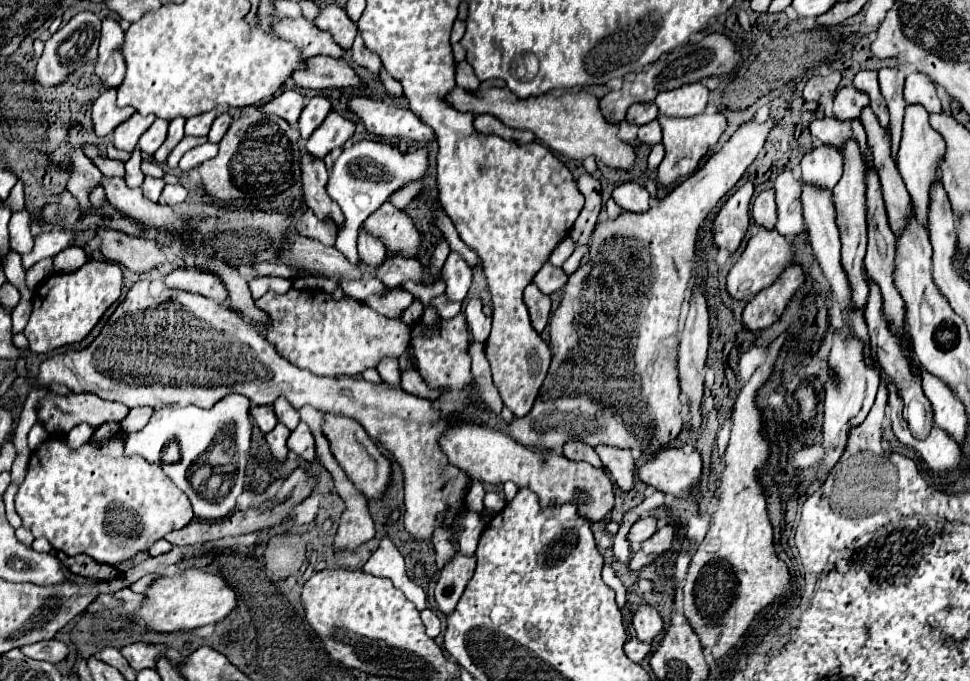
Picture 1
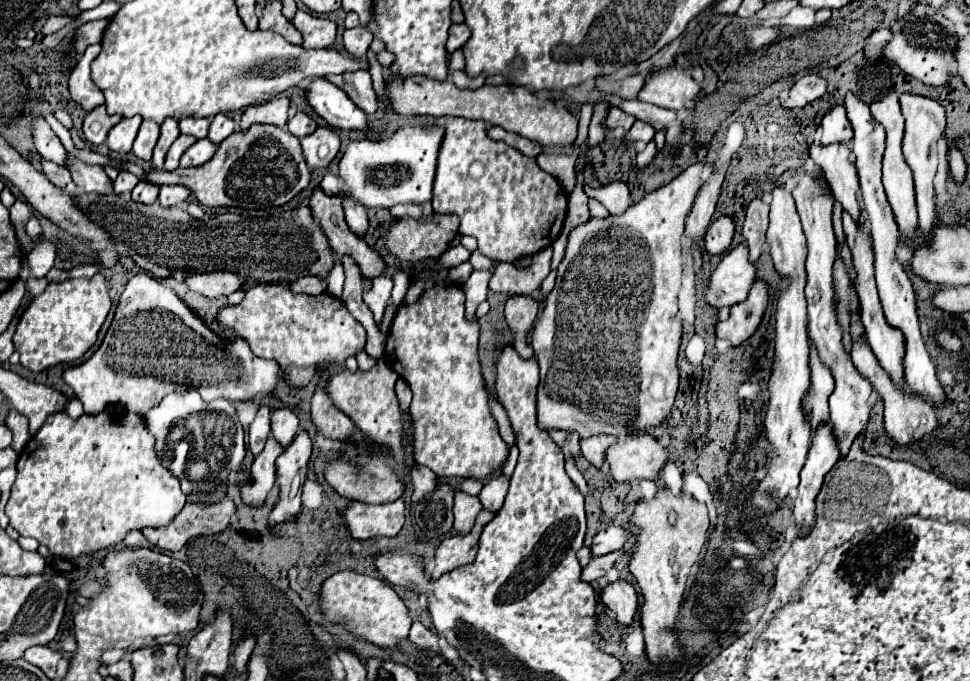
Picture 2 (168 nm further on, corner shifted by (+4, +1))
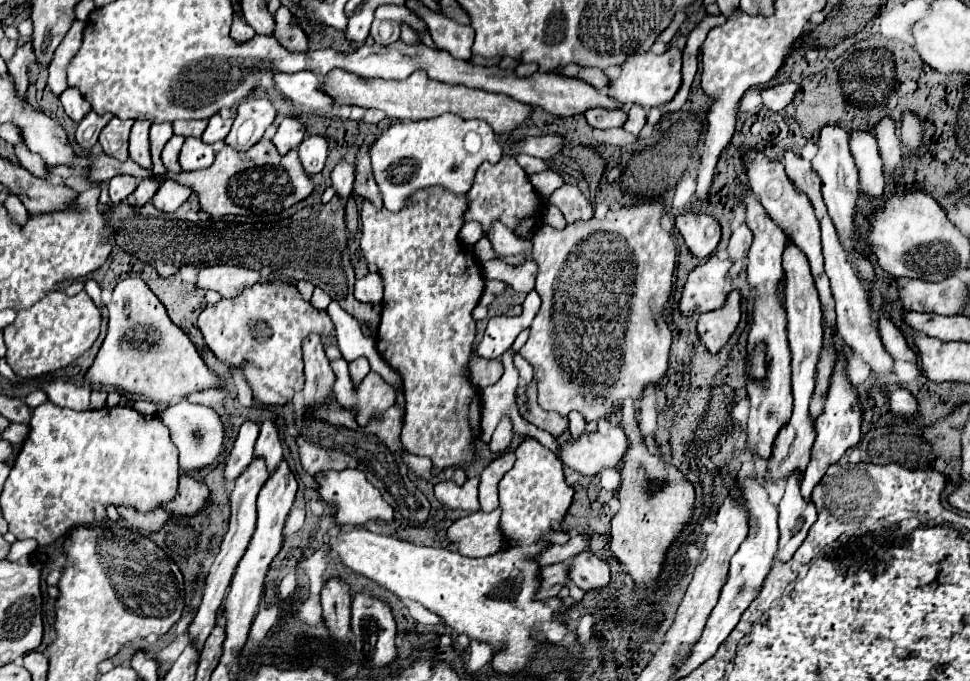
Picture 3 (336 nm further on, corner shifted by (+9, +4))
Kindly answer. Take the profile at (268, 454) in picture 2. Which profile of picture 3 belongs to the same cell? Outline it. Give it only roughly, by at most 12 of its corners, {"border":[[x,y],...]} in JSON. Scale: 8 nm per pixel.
{"border":[[254,460],[234,482],[230,528],[204,584],[190,640],[202,650],[256,526],[268,478]]}

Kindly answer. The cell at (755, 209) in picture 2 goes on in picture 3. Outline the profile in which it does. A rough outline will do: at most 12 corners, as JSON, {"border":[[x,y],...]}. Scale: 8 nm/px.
{"border":[[742,224],[730,238],[728,256],[734,262],[728,280],[746,264],[752,234]]}

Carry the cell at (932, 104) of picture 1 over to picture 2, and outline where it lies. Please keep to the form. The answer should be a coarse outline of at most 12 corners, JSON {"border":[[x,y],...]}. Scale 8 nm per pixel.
{"border":[[903,93],[903,155],[915,177],[919,229],[937,225],[937,139],[945,107]]}

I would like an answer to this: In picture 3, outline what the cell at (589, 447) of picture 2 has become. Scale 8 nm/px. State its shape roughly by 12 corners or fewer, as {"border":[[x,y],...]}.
{"border":[[580,412],[568,414],[568,430],[574,438],[592,432],[594,422],[586,422]]}

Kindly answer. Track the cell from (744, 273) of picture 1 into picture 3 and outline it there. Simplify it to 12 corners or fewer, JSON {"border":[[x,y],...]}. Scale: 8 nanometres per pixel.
{"border":[[710,256],[688,274],[680,314],[720,308],[730,258]]}

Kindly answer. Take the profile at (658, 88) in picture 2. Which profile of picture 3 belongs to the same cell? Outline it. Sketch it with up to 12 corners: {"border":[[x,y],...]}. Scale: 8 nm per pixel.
{"border":[[682,52],[630,56],[608,96],[662,106],[682,84]]}

